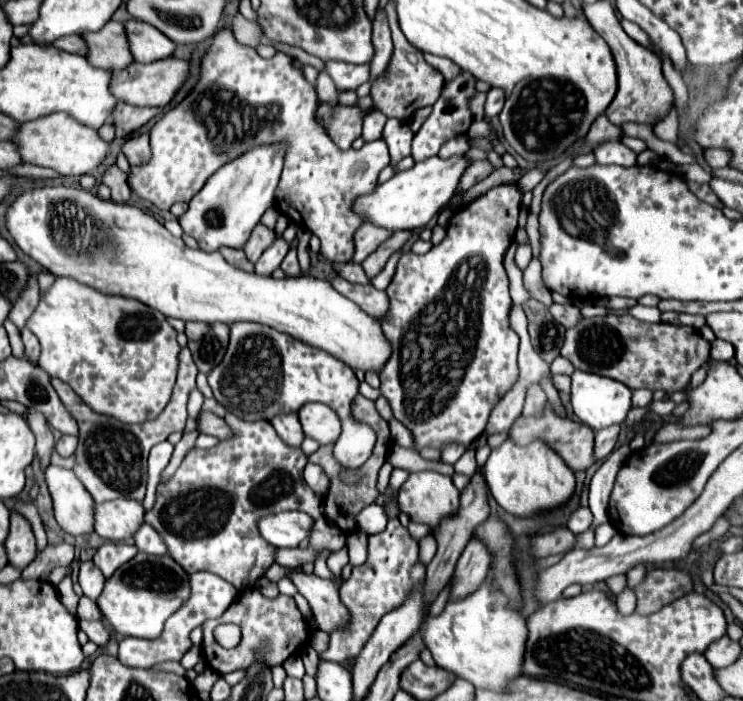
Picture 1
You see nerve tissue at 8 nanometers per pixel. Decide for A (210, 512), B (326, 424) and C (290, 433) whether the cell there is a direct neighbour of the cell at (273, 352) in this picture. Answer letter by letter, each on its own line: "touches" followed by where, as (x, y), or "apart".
A: touches (246, 419)
B: touches (330, 409)
C: touches (282, 412)

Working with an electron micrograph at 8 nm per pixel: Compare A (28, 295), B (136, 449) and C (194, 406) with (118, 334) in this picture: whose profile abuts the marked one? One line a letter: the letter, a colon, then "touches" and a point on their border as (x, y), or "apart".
A: touches (33, 311)
B: touches (111, 415)
C: apart

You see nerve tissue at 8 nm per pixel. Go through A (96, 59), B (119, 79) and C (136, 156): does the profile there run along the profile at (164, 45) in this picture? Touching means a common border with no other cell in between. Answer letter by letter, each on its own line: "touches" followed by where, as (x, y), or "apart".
A: touches (128, 41)
B: touches (153, 61)
C: apart

